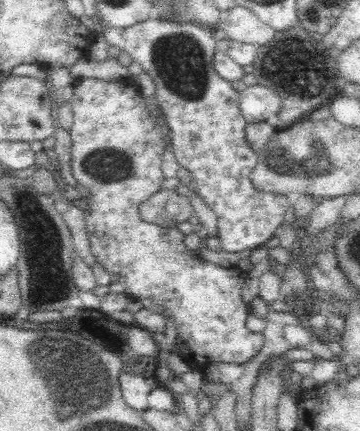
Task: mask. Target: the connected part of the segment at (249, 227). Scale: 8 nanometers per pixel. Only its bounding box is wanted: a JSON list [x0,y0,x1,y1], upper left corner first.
[100,18,291,252]

